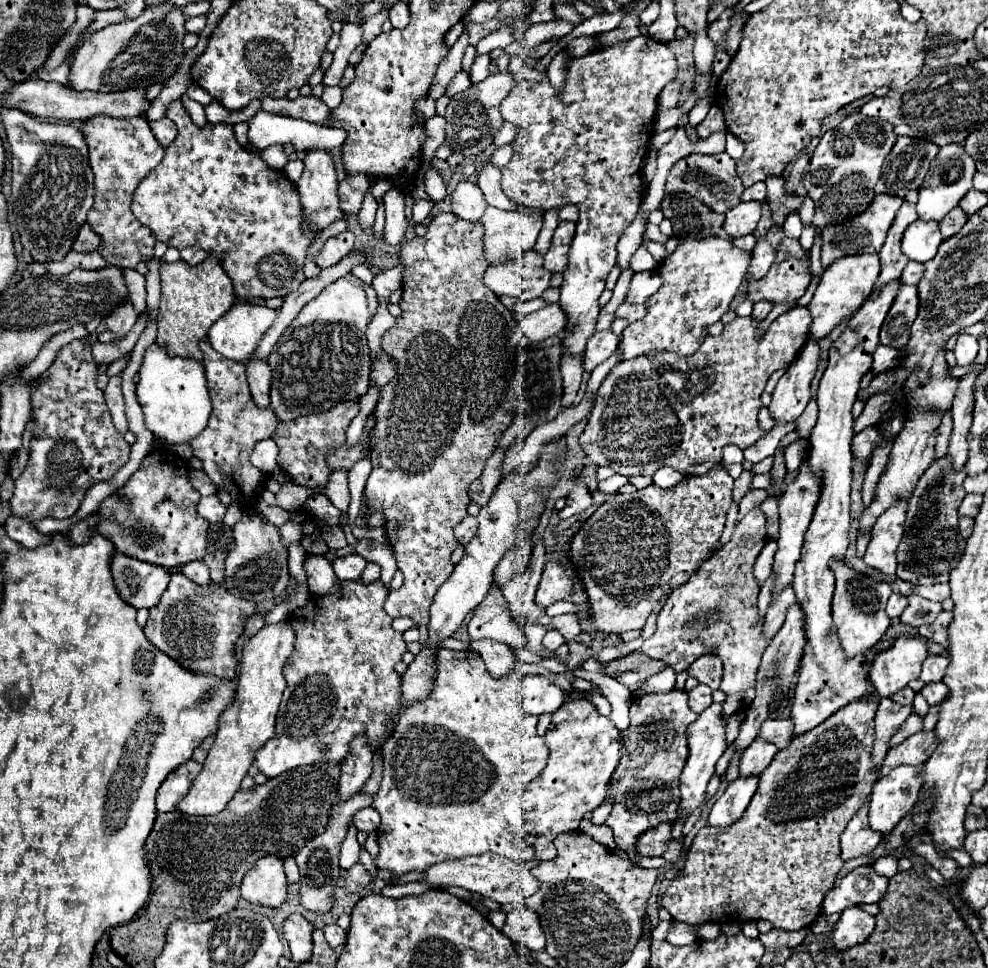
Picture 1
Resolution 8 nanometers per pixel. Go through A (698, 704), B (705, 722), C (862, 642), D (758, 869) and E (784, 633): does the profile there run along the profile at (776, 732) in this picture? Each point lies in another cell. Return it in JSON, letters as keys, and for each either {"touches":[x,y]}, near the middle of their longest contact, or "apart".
{"A":"apart","B":"apart","C":"apart","D":{"touches":[788,744]},"E":{"touches":[763,722]}}

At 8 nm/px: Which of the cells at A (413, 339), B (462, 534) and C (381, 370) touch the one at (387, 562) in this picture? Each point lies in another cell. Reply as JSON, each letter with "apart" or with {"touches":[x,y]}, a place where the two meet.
{"A":{"touches":[395,557]},"B":"apart","C":"apart"}

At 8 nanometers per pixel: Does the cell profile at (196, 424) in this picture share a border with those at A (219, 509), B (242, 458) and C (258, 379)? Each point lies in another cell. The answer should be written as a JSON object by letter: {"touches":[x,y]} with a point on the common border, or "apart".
{"A":"apart","B":{"touches":[209,399]},"C":"apart"}

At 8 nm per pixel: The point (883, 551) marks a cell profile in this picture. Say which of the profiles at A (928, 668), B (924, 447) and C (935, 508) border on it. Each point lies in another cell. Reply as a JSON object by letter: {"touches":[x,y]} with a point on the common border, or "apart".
{"A":"apart","B":{"touches":[885,511]},"C":{"touches":[903,527]}}

